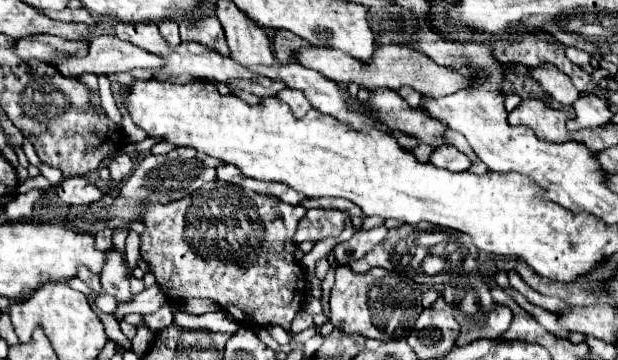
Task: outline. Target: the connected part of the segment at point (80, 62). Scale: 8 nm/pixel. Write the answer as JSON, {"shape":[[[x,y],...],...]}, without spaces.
{"shape":[[[98,36],[88,44],[88,52],[86,56],[68,56],[68,54],[56,54],[56,62],[54,68],[66,76],[66,78],[78,78],[84,72],[90,74],[120,74],[120,72],[128,72],[134,68],[150,68],[150,70],[160,70],[164,66],[164,60],[160,60],[158,56],[152,56],[150,52],[144,52],[142,48],[136,48],[134,44],[128,44],[124,40],[120,40],[118,36]]]}

